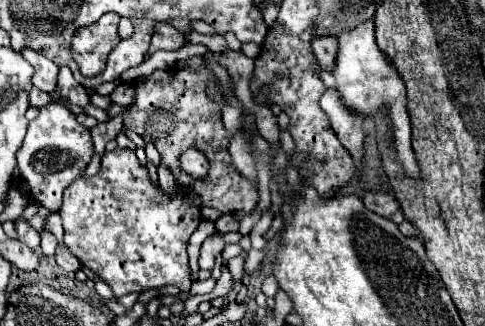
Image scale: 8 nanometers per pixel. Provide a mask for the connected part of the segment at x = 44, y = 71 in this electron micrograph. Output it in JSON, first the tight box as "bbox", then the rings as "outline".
{"bbox":[21,48,59,92],"outline":[[[23,48],[21,54],[23,54],[23,58],[35,68],[33,86],[37,86],[37,88],[43,90],[43,92],[53,92],[53,90],[55,90],[55,84],[57,84],[59,66],[55,66],[49,58],[45,58],[43,54],[39,54],[39,50]]]}

